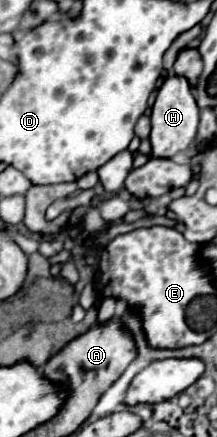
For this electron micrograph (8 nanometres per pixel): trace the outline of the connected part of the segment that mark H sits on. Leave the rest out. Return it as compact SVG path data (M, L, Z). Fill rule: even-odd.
M169 76L157 92L155 104L151 108L151 158L173 158L175 154L187 150L195 140L199 124L199 108L191 94L191 86L181 76Z

